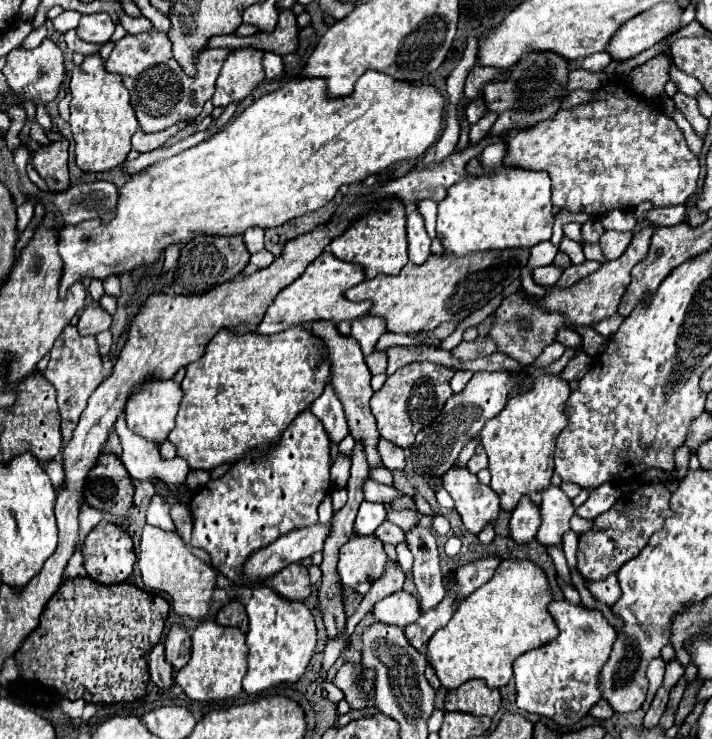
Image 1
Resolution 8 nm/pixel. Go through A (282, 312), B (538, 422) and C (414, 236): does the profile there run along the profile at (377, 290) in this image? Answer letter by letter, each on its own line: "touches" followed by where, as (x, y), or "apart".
A: touches (357, 301)
B: apart
C: touches (419, 264)

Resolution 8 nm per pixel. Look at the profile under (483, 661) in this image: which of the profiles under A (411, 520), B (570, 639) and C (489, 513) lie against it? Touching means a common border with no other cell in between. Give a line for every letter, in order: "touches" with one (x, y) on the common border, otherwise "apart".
A: apart
B: touches (544, 643)
C: apart

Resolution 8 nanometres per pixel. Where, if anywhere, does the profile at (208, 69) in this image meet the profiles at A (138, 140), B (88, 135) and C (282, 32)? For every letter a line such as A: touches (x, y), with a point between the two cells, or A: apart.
A: touches (163, 128)
B: touches (126, 90)
C: touches (221, 47)

